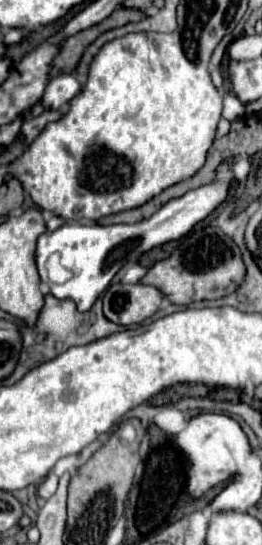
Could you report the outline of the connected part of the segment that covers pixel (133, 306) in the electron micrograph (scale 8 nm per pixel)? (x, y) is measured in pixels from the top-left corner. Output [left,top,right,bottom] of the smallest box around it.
[102,282,164,324]

